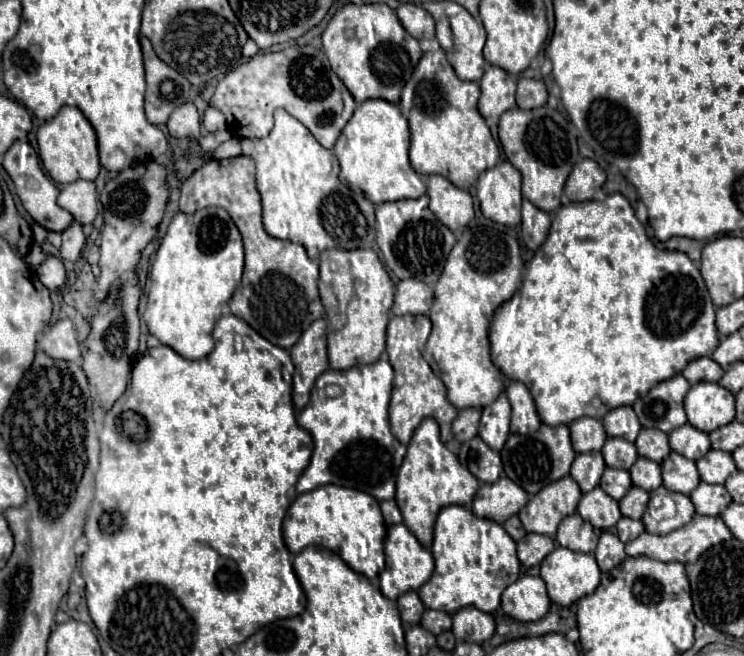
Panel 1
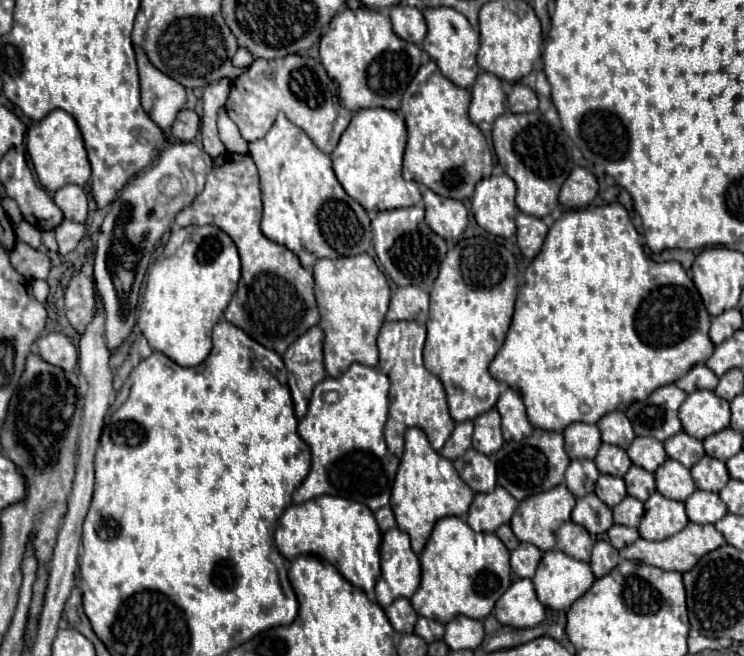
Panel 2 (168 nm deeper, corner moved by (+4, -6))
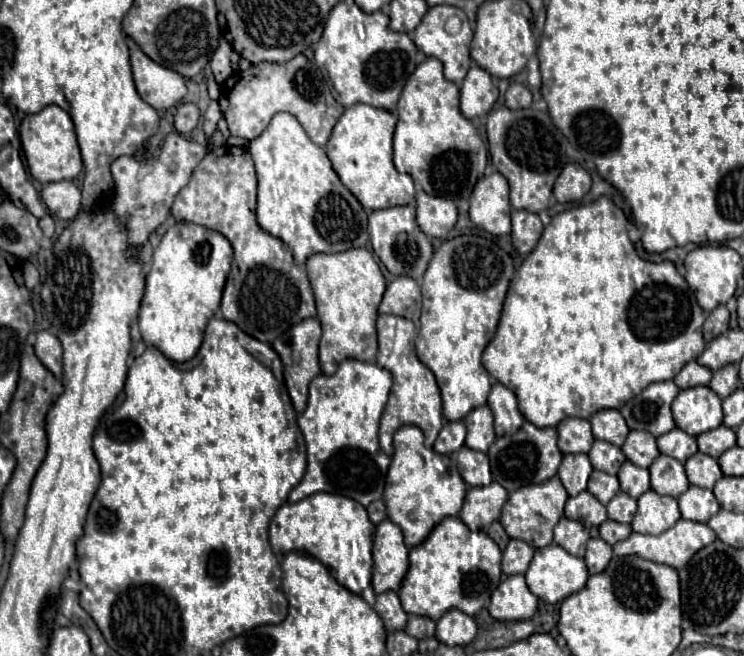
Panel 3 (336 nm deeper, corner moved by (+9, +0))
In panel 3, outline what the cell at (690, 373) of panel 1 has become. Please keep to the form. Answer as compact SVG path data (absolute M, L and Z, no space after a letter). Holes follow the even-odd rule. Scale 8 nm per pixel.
M688 362L674 378L674 384L678 388L692 388L692 386L708 386L710 380L712 380L710 368L702 368L698 362Z

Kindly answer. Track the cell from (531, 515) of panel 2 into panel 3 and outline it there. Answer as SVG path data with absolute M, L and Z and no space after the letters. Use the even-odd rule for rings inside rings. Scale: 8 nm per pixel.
M558 476L542 482L542 484L530 484L526 488L518 488L518 492L510 494L508 502L502 508L500 522L510 538L526 540L532 548L542 548L552 542L552 528L564 514L564 504L566 504L568 492L558 480Z

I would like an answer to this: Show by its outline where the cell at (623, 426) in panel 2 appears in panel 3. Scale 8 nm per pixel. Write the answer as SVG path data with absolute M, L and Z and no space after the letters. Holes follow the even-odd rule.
M600 410L590 418L590 424L592 424L592 434L598 440L606 440L616 446L622 446L630 432L618 410Z

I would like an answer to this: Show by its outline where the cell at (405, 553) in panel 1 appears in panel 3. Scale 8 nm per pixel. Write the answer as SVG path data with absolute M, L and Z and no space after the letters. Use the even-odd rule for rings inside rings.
M382 520L376 526L372 557L374 564L371 585L374 592L398 592L408 572L408 548L404 544L402 530L394 522Z

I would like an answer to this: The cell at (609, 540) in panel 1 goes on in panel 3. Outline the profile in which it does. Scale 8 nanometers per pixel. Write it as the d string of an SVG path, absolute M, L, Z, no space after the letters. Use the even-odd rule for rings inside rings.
M590 538L586 546L586 566L590 574L598 574L606 570L606 564L612 558L612 546L606 544L602 538Z

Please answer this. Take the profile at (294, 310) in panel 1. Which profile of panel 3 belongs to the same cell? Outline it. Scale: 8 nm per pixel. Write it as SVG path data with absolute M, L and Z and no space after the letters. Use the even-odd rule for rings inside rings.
M218 146L214 150L210 150L206 154L206 158L196 166L188 186L184 186L180 190L180 194L174 200L172 206L172 216L178 222L194 222L194 224L202 224L210 230L216 230L220 234L224 234L232 248L234 248L234 262L232 262L232 272L228 276L226 288L224 288L224 296L222 296L222 316L234 324L238 324L238 328L242 328L246 334L254 336L260 342L272 344L282 332L288 332L294 324L302 322L304 318L312 318L316 316L316 306L314 306L314 296L312 296L312 288L306 276L306 268L296 266L290 248L270 236L268 232L264 232L256 219L257 204L257 176L254 172L254 162L252 156L246 148L236 148L236 146Z

